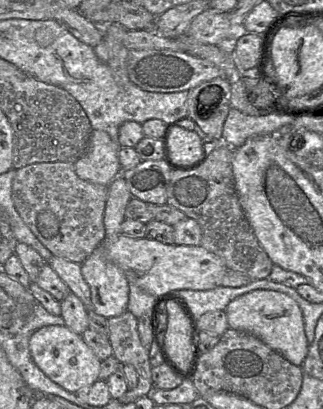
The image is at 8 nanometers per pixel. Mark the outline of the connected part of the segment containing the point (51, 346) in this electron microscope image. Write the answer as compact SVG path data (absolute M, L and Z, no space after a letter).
M48 325L37 329L30 337L29 350L38 368L53 382L69 392L76 393L99 379L101 360L83 341L81 335L66 325Z

